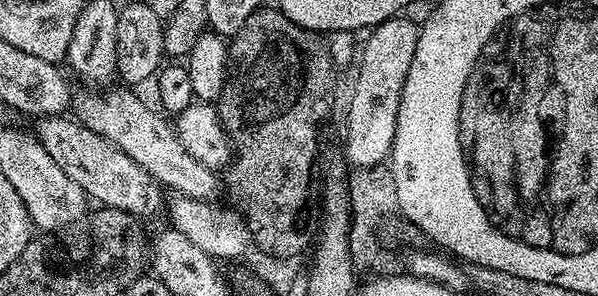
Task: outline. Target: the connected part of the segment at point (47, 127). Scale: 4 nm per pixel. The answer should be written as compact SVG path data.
M42 116L36 123L35 137L49 153L49 157L77 182L90 200L102 206L119 208L136 217L155 214L165 205L163 189L151 174L123 150L117 149L107 139L82 127L78 120L62 116Z

